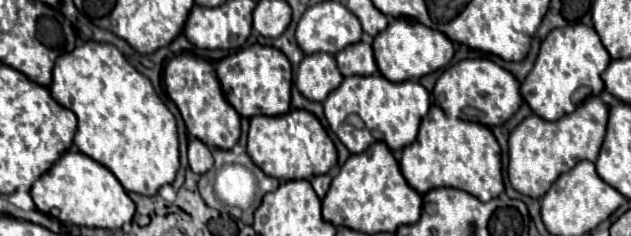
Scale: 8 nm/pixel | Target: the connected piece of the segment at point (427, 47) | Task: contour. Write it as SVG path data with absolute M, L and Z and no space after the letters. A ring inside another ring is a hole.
M410 18L390 20L388 28L382 30L378 36L374 36L372 48L380 74L390 82L418 80L446 66L454 56L454 46L448 36L442 36L442 32L434 32L432 28L426 28L424 24L418 24L416 20Z

